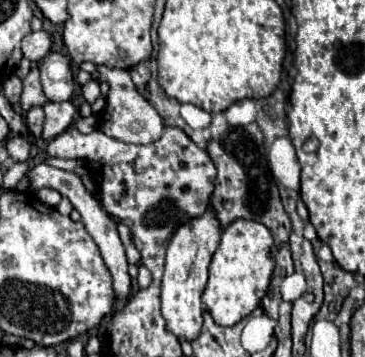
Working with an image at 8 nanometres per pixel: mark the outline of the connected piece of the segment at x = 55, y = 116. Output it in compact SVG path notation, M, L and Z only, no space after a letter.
M49 101L45 105L45 125L43 125L43 139L53 139L71 127L75 119L75 105L71 101Z

